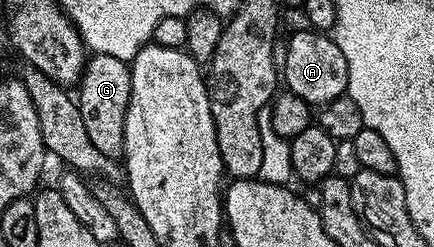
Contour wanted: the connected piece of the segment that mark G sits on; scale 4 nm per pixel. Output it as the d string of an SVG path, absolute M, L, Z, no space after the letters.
M92 55L85 62L84 73L80 76L78 84L78 102L82 113L82 125L86 125L86 134L90 136L91 143L106 157L119 160L124 154L124 134L126 133L126 109L130 105L130 81L132 80L132 68L127 62L118 57L106 57L105 55Z

